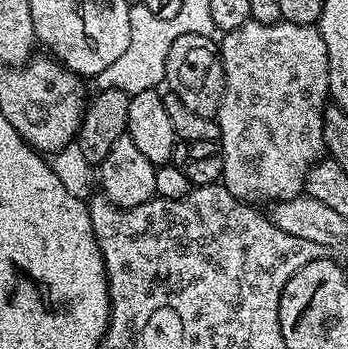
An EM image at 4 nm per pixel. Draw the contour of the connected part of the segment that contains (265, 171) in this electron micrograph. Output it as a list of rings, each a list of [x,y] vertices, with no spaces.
[[[252,20],[243,23],[239,28],[235,28],[234,30],[226,30],[224,31],[223,37],[225,38],[222,42],[219,42],[219,53],[221,56],[221,63],[223,64],[223,68],[225,69],[225,91],[223,92],[223,96],[221,97],[221,103],[219,104],[219,108],[217,109],[217,123],[219,124],[219,132],[220,143],[221,143],[221,151],[223,152],[223,156],[225,159],[223,160],[223,172],[221,173],[221,182],[223,183],[226,190],[230,190],[232,194],[242,199],[250,204],[256,203],[258,200],[256,198],[262,198],[266,204],[272,204],[275,202],[282,202],[283,200],[287,200],[288,198],[298,197],[305,189],[305,181],[307,180],[307,172],[311,172],[311,168],[315,165],[316,162],[321,161],[322,158],[326,157],[327,151],[325,148],[325,137],[323,136],[323,112],[325,111],[327,103],[330,101],[331,95],[329,93],[329,61],[327,60],[327,44],[323,44],[323,36],[321,35],[320,29],[316,25],[312,26],[304,26],[303,24],[291,24],[290,22],[286,22],[284,20],[280,22],[276,22],[275,24],[259,24],[258,22],[254,22]]]

